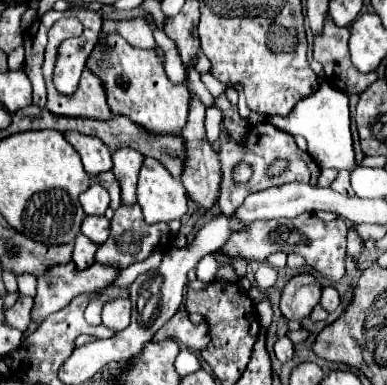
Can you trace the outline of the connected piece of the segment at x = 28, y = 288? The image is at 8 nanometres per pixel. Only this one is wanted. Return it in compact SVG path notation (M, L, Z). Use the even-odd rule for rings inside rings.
M20 275L18 277L18 297L34 297L36 295L36 277L32 275Z

